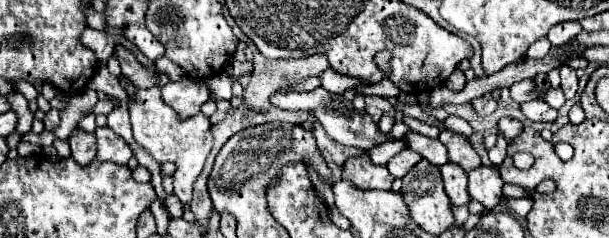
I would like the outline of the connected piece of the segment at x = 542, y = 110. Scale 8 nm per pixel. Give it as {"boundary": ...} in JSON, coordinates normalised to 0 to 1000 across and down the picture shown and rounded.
{"boundary":[[[892,420],[862,429],[862,437],[856,437],[856,462],[875,513],[911,513],[911,496],[915,496],[915,462],[905,454],[901,437],[895,437]]]}

